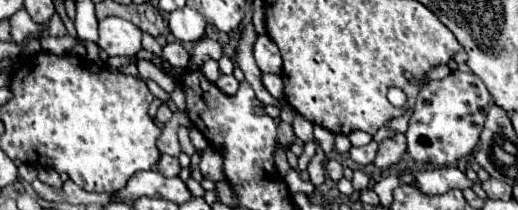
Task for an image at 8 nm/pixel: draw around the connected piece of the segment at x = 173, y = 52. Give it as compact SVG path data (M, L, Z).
M167 43L163 47L163 57L169 61L171 67L187 67L189 65L189 53L183 49L181 43Z

